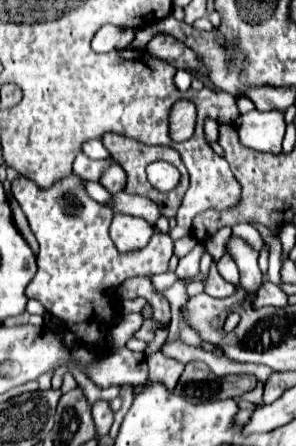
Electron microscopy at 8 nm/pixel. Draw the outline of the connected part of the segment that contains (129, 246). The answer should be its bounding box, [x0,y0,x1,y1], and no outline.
[110,214,154,252]

